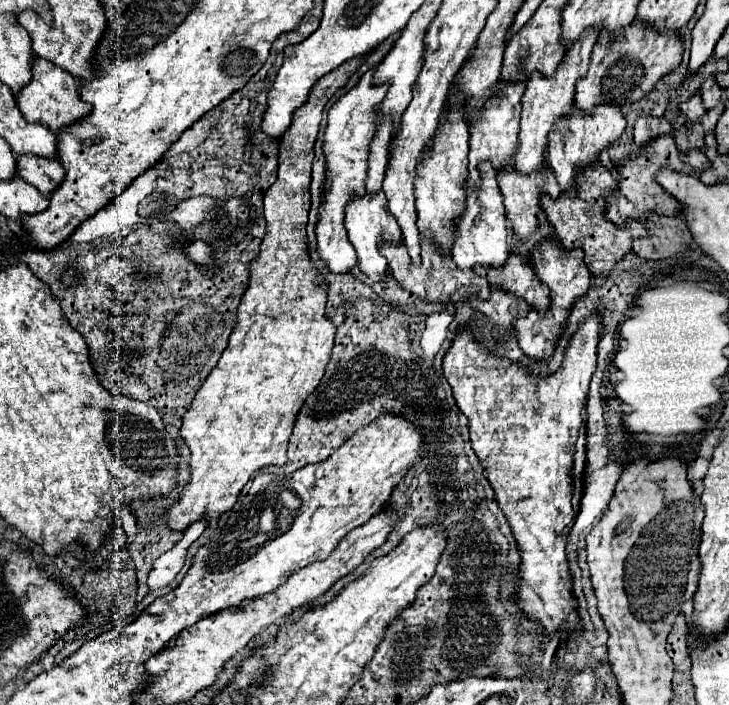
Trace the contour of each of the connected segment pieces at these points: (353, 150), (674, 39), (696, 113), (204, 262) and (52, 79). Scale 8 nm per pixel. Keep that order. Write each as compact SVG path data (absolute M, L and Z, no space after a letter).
M376 68L368 70L360 82L340 96L334 106L328 110L328 126L324 134L324 154L326 154L326 174L330 190L320 206L320 216L316 224L316 240L318 240L318 256L326 262L328 270L334 274L346 274L356 266L356 252L350 244L344 228L344 210L346 204L362 198L366 194L364 178L366 178L366 148L370 142L370 136L374 136L376 130L376 118L378 118L378 104L384 100L390 84L372 84L372 74Z
M638 20L626 28L620 38L610 38L606 34L592 48L588 74L578 80L576 86L576 108L592 112L602 104L610 106L630 106L654 90L654 86L670 76L682 62L682 38L680 34L668 32L658 34L652 28L644 28Z
M700 92L694 94L688 102L684 102L684 104L680 106L680 110L682 110L682 114L688 118L688 122L698 122L698 120L706 114L706 110L704 110L704 106L702 106L702 102L700 102Z
M188 242L188 246L186 246L186 252L188 252L188 256L196 262L196 264L200 264L200 266L210 266L212 264L212 260L210 260L210 246L208 244L204 244L204 242Z
M34 56L32 58L32 80L16 94L16 104L22 110L26 120L34 120L34 122L42 122L52 130L60 130L66 124L76 122L78 118L90 114L90 104L82 102L78 96L78 86L76 80L70 72L66 72L64 68L58 68L54 64L50 64L44 58Z

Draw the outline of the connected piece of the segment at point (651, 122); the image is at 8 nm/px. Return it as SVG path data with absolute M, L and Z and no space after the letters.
M638 118L634 126L634 144L642 148L642 144L648 144L648 140L662 134L672 134L672 126L664 118Z

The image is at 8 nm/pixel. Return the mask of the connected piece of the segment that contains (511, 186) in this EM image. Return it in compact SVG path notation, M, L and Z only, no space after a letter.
M506 168L502 172L498 172L498 184L504 196L504 206L506 206L506 218L512 224L512 232L516 236L520 236L522 240L526 240L528 236L532 236L538 230L538 212L540 212L540 196L548 194L550 198L558 198L560 196L560 188L558 182L554 180L554 172L550 172L550 168L544 168L536 174L530 176L522 176L516 174L514 168Z

